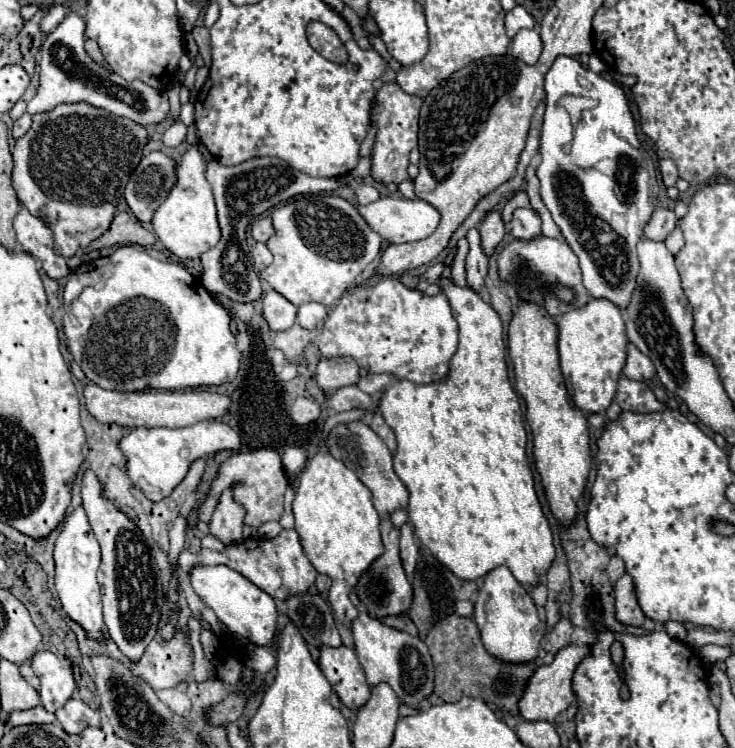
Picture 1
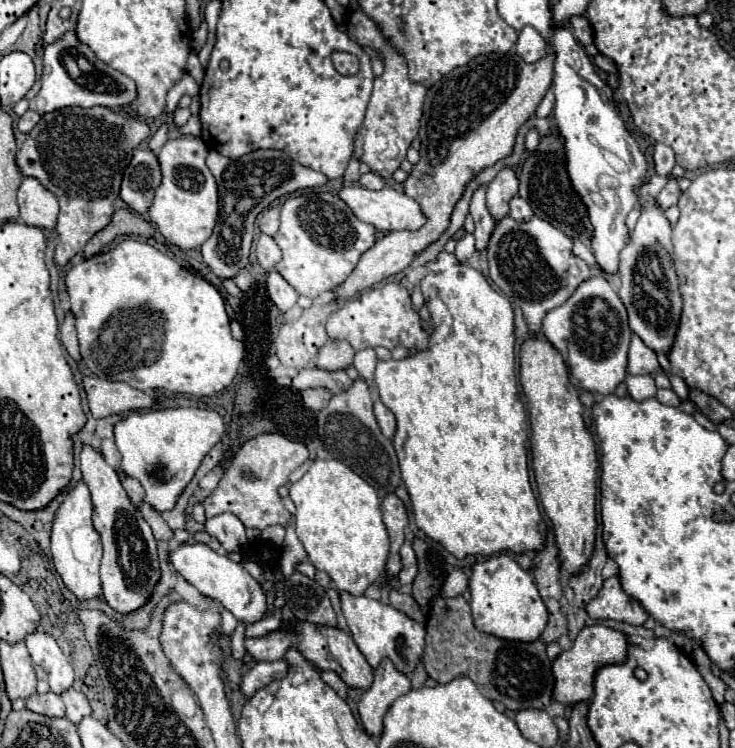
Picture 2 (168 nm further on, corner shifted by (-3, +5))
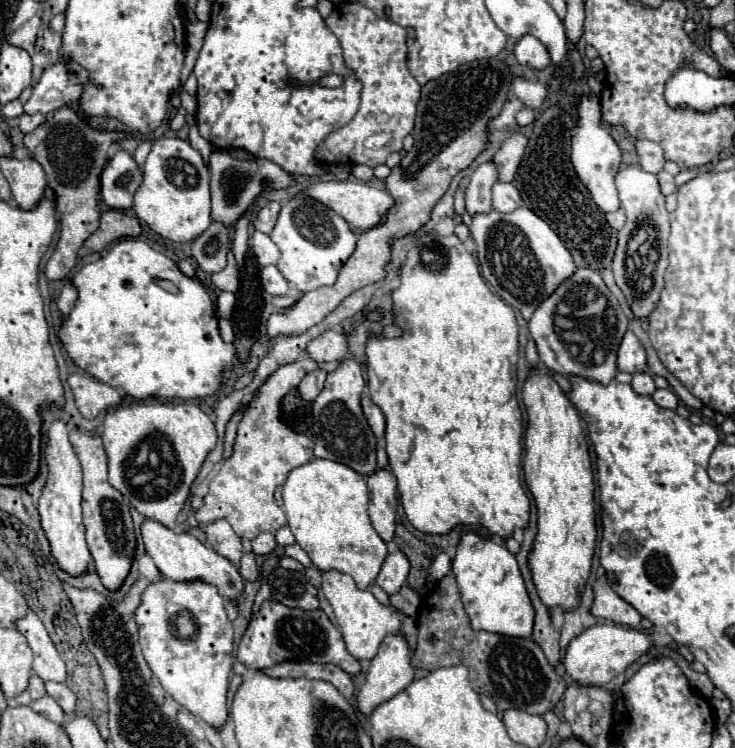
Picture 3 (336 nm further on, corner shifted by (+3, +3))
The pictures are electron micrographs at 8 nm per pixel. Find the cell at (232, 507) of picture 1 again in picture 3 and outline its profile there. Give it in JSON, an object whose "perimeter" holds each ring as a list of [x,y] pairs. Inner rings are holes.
{"perimeter":[[[215,520],[215,522],[207,524],[205,526],[205,534],[207,534],[207,544],[215,552],[225,556],[233,564],[239,562],[239,558],[243,554],[241,538],[233,532],[233,528],[231,528],[231,524],[227,520]]]}

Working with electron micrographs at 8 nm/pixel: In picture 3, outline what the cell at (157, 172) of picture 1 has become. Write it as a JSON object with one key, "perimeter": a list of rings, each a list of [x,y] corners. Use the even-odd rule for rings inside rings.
{"perimeter":[[[125,150],[113,154],[109,164],[101,174],[101,200],[109,208],[129,210],[133,206],[133,196],[141,186],[143,170],[135,164],[133,156]]]}

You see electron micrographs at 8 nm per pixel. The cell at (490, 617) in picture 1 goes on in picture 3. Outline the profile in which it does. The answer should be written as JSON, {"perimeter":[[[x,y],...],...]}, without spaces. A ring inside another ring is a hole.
{"perimeter":[[[463,532],[457,546],[457,556],[453,558],[453,574],[457,578],[457,586],[473,630],[485,630],[515,638],[531,636],[535,608],[525,590],[517,560],[503,544],[481,540],[473,532]]]}

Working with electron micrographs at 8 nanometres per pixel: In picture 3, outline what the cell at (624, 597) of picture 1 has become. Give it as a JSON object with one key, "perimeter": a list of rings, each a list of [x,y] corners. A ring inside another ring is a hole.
{"perimeter":[[[605,576],[597,578],[597,582],[593,586],[593,594],[595,594],[595,602],[591,606],[593,616],[613,620],[617,624],[625,624],[625,626],[631,626],[631,628],[639,626],[641,614],[629,602],[625,602],[621,596],[617,596],[611,590]]]}

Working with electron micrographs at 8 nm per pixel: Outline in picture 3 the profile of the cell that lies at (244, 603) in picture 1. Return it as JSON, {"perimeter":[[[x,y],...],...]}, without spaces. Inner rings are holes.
{"perimeter":[[[145,520],[145,524],[141,526],[141,536],[147,548],[147,554],[153,558],[153,562],[157,564],[157,568],[161,570],[161,574],[169,580],[177,580],[177,582],[185,582],[185,580],[205,580],[205,584],[213,584],[223,598],[227,600],[235,600],[243,594],[243,578],[239,574],[239,570],[223,556],[219,556],[215,550],[203,546],[195,536],[183,532],[183,534],[173,534],[173,530],[165,528],[163,524],[155,522],[155,520]]]}

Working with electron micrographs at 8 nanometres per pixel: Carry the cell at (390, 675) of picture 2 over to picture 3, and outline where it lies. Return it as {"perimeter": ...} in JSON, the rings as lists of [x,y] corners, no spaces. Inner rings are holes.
{"perimeter":[[[387,636],[379,648],[379,654],[371,660],[367,680],[357,694],[357,708],[369,716],[369,712],[373,712],[377,704],[383,704],[385,700],[393,698],[397,692],[401,692],[401,688],[407,688],[411,682],[413,682],[413,666],[407,642],[401,636]]]}

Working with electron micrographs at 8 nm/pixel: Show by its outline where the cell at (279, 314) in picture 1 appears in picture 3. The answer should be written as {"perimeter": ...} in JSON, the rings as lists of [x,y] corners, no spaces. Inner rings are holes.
{"perimeter":[[[265,266],[261,270],[261,284],[269,296],[285,296],[289,288],[289,282],[275,266]]]}

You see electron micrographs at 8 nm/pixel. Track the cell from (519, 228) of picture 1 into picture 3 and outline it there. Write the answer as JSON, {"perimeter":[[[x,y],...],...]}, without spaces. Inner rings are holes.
{"perimeter":[[[497,182],[493,186],[493,208],[497,212],[513,212],[521,206],[521,196],[513,184]]]}

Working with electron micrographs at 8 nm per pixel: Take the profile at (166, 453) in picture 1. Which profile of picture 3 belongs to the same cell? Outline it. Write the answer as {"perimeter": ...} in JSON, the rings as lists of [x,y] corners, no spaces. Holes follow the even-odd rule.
{"perimeter":[[[141,404],[141,406],[119,406],[105,416],[103,422],[103,448],[109,458],[109,482],[149,520],[157,520],[167,528],[175,528],[177,514],[181,512],[189,488],[205,460],[217,442],[215,424],[195,404]]]}

